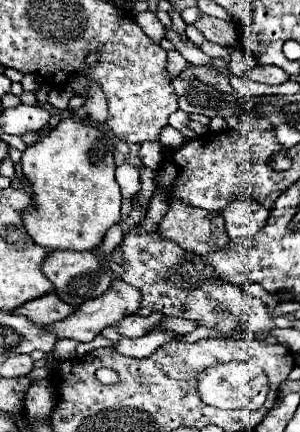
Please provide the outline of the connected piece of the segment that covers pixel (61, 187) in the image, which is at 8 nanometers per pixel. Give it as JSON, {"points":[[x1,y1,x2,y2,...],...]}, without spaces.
{"points":[[64,117,60,123,40,141,30,145,22,153,22,171,26,181,32,185,34,207,24,213,24,225,34,239,34,243,56,251,56,249,74,249,86,251,102,243,106,231,120,221,122,193,116,183,114,171,114,137,106,125,94,125,90,121,80,121,76,117]]}

